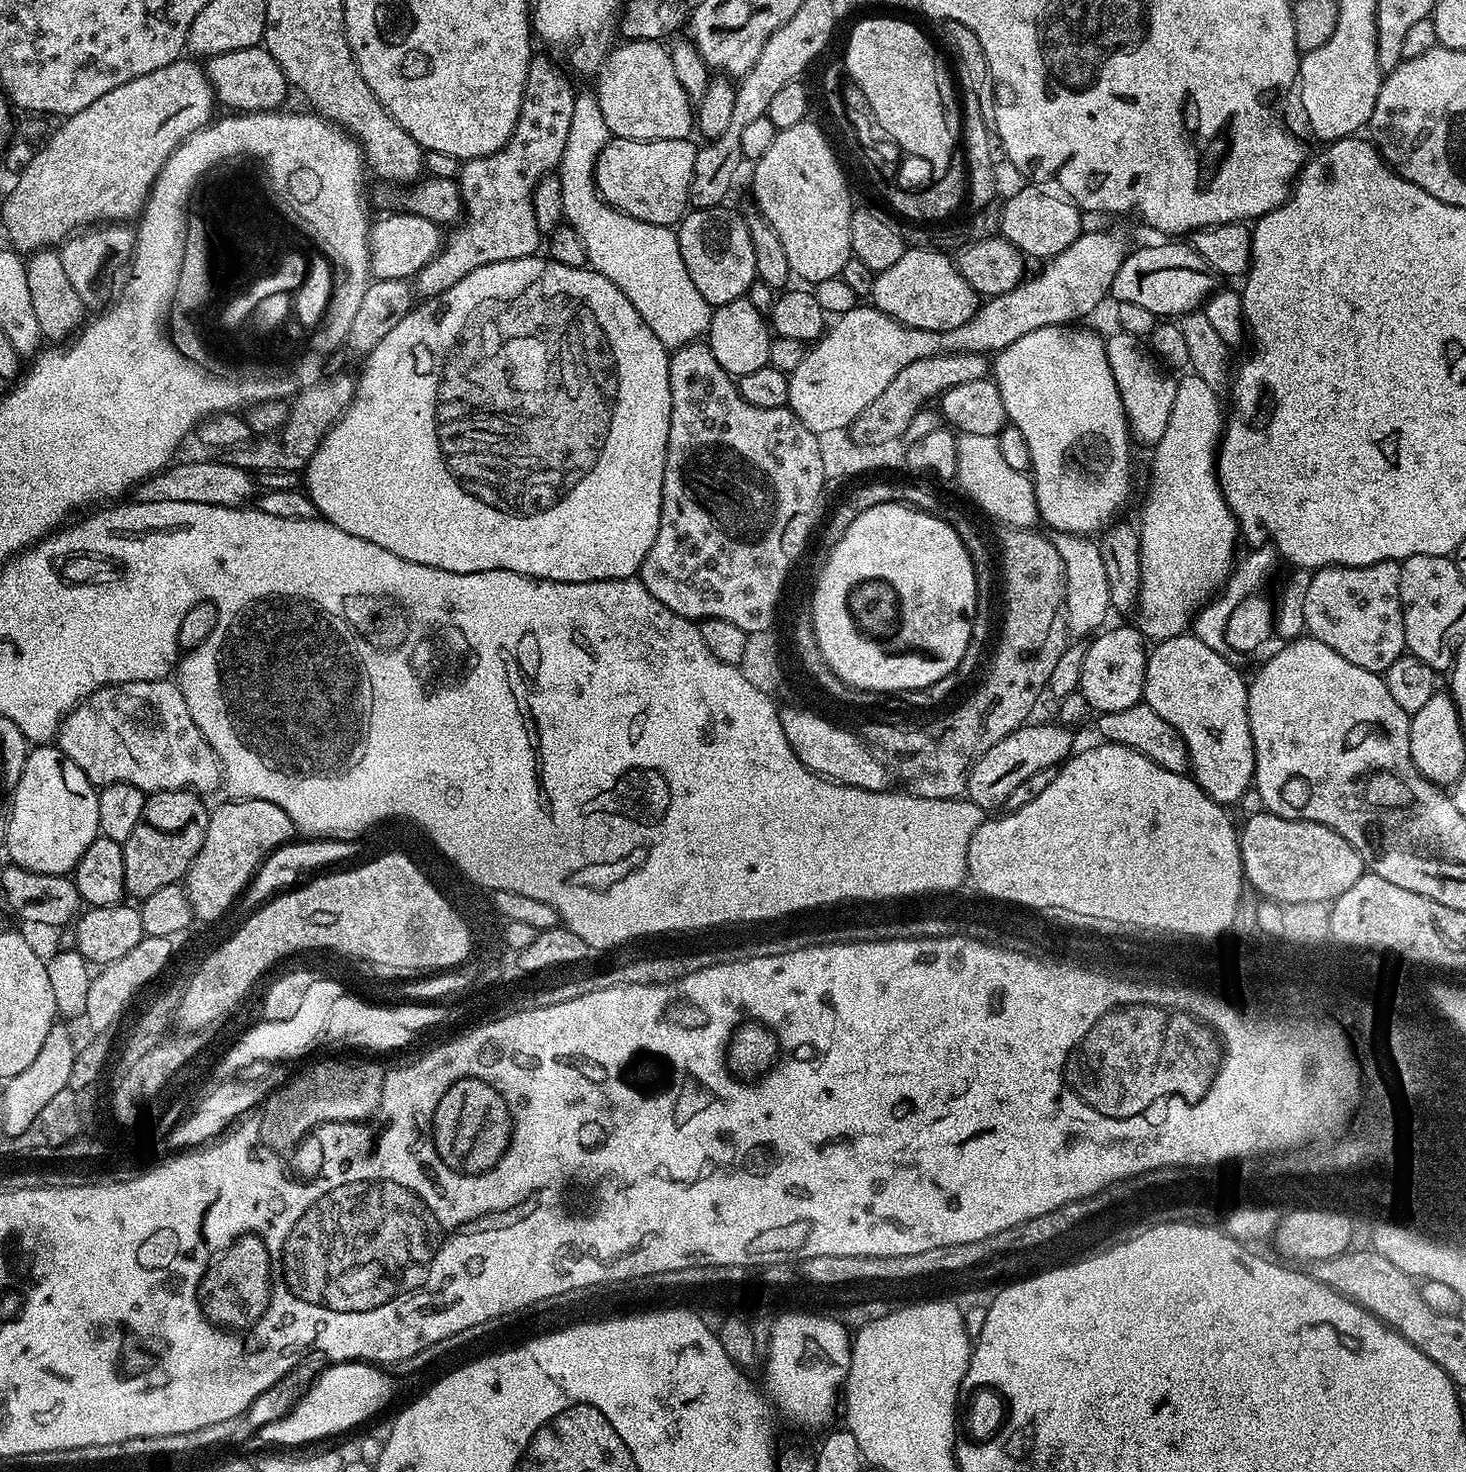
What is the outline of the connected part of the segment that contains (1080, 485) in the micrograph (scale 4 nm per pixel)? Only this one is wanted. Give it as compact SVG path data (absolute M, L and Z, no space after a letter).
M1055 324L1010 342L998 353L990 372L1002 394L1010 424L1022 432L1030 450L1030 477L1036 490L1039 519L1053 528L1053 533L1091 537L1103 533L1124 508L1132 492L1132 448L1128 419L1106 358L1105 337L1084 326Z

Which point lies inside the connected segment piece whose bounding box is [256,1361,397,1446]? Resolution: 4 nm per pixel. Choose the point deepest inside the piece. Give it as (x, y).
(346, 1394)

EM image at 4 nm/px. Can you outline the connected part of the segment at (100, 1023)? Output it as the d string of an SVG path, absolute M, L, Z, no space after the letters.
M145 936L142 942L138 942L138 946L134 946L134 950L130 950L130 954L118 958L118 962L103 965L93 975L90 994L86 994L86 1010L83 1019L87 1027L96 1025L96 1029L103 1029L116 1021L121 1009L128 1012L136 991L143 984L150 983L171 962L172 955L176 952L176 943L178 940L174 936Z

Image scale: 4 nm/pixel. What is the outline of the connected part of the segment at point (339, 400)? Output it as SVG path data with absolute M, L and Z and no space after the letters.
M336 372L330 376L303 389L291 401L288 423L283 433L284 444L280 438L260 438L255 441L256 448L241 446L231 449L226 456L227 463L260 472L300 472L307 469L310 458L314 458L314 454L320 449L324 435L352 405L356 393L356 380L353 377L348 377L344 372Z

